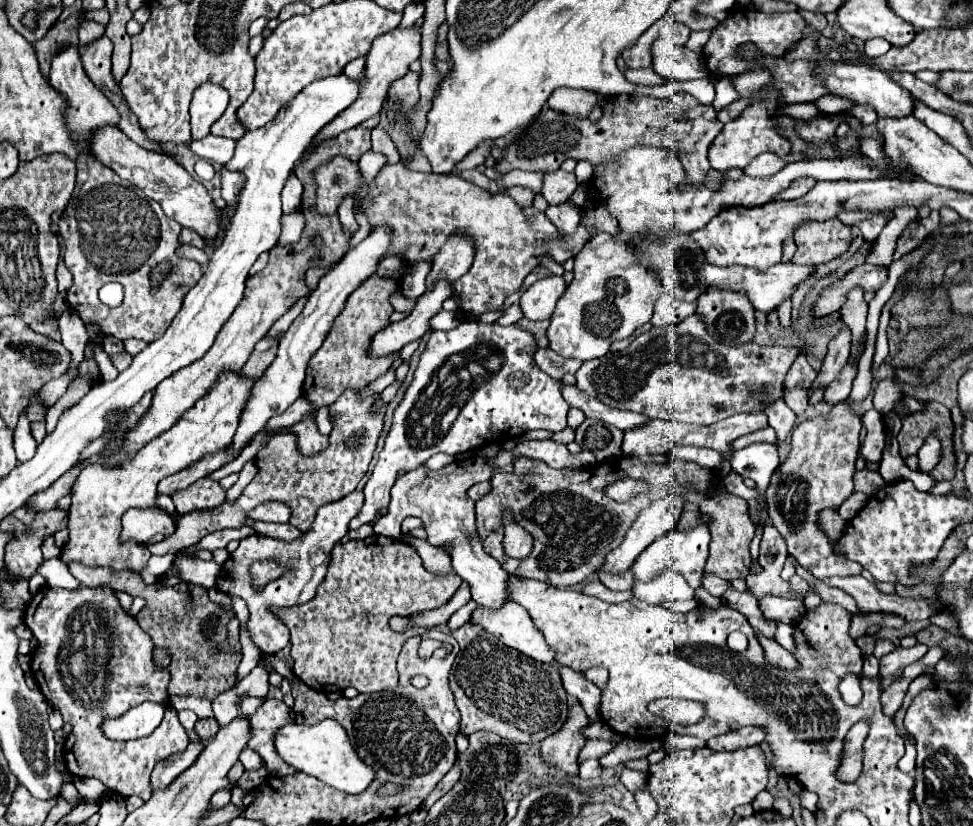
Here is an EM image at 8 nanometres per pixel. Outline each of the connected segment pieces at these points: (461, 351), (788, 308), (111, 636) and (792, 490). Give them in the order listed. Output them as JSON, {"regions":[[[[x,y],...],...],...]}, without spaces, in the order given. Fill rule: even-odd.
{"regions":[[[[461,322],[453,330],[431,330],[425,350],[419,356],[413,380],[393,412],[391,430],[387,432],[385,446],[379,452],[379,462],[375,464],[373,474],[363,488],[365,504],[361,512],[353,518],[353,526],[359,528],[361,524],[375,520],[379,510],[389,506],[389,490],[393,488],[399,472],[409,472],[423,466],[433,454],[445,452],[457,456],[479,446],[519,438],[523,436],[523,432],[537,428],[545,428],[551,432],[563,430],[567,426],[569,404],[561,396],[559,382],[541,372],[533,362],[535,348],[537,344],[529,332],[517,326],[499,326],[497,322]]],[[[785,300],[780,304],[776,310],[779,314],[780,324],[784,328],[789,328],[791,326],[791,311],[792,311],[792,302],[791,300]]],[[[45,586],[41,592],[29,602],[25,610],[25,624],[33,632],[33,636],[39,640],[39,648],[33,652],[31,660],[31,672],[33,678],[37,680],[41,692],[49,700],[51,706],[55,706],[63,722],[69,722],[73,730],[67,734],[65,740],[65,762],[69,766],[69,772],[73,776],[83,776],[83,778],[97,778],[101,780],[109,792],[119,794],[123,798],[127,796],[139,796],[147,800],[151,796],[149,788],[149,778],[159,760],[169,758],[171,754],[185,752],[189,746],[189,738],[185,734],[185,728],[181,726],[177,718],[177,710],[169,706],[169,668],[153,664],[153,642],[149,636],[141,630],[135,618],[131,618],[119,604],[117,592],[111,586],[79,586],[75,590],[63,590],[63,588],[51,588]],[[143,702],[155,702],[165,708],[161,724],[155,728],[151,736],[137,738],[137,740],[109,740],[101,724],[105,720],[115,720],[121,718],[127,710],[143,704]]],[[[927,236],[925,244],[917,248],[915,252],[905,254],[903,258],[895,260],[889,266],[889,278],[887,284],[881,286],[881,290],[875,294],[875,298],[869,302],[869,316],[867,316],[867,342],[863,356],[859,358],[859,372],[853,380],[853,392],[849,400],[843,400],[831,408],[829,414],[817,416],[811,420],[803,420],[795,426],[791,434],[791,454],[789,458],[773,472],[769,488],[765,492],[769,516],[773,520],[773,526],[779,530],[779,534],[787,542],[789,554],[797,558],[797,562],[809,570],[815,578],[825,580],[833,576],[861,576],[861,564],[853,560],[845,560],[833,554],[829,538],[819,530],[817,526],[817,512],[821,508],[839,508],[841,502],[853,492],[853,474],[855,474],[855,460],[859,454],[859,432],[861,432],[861,418],[853,414],[853,408],[867,398],[871,392],[871,358],[875,352],[875,336],[879,328],[879,316],[883,304],[891,298],[897,278],[909,268],[909,264],[919,262],[927,252],[933,250],[935,238]]]]}

